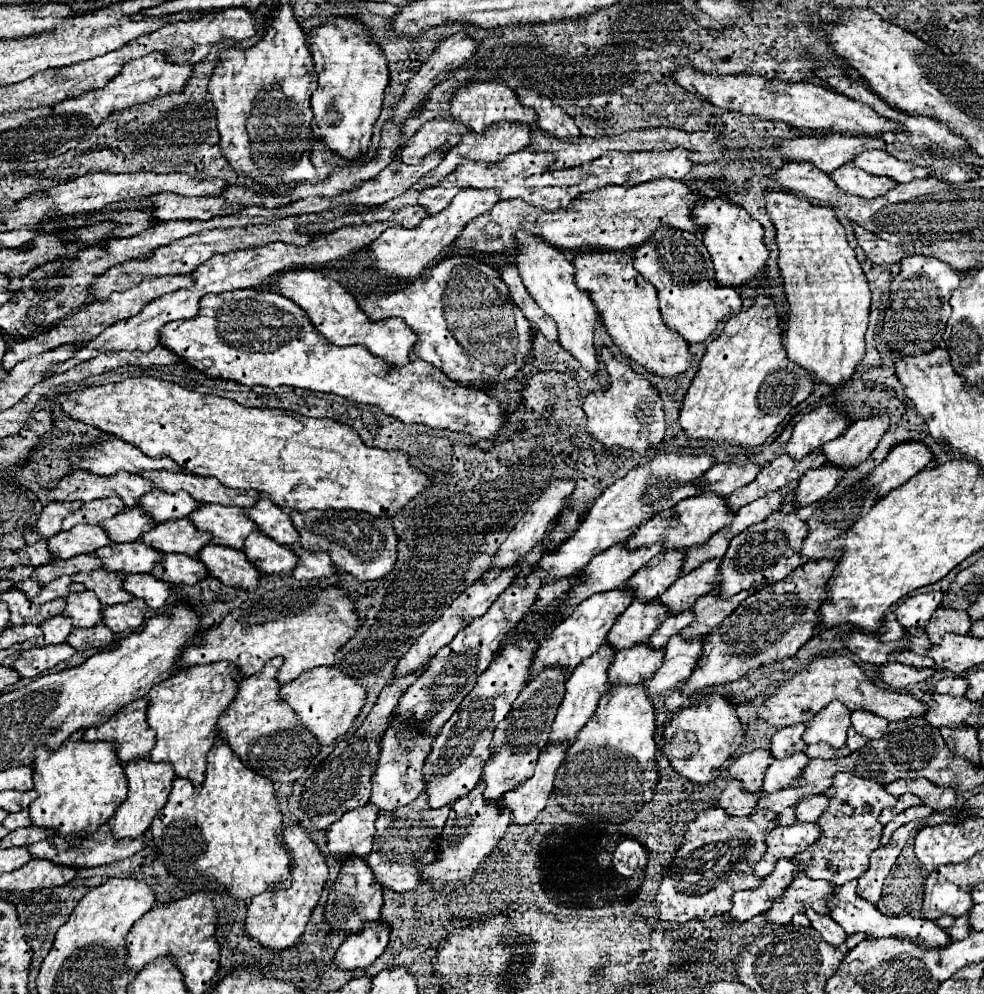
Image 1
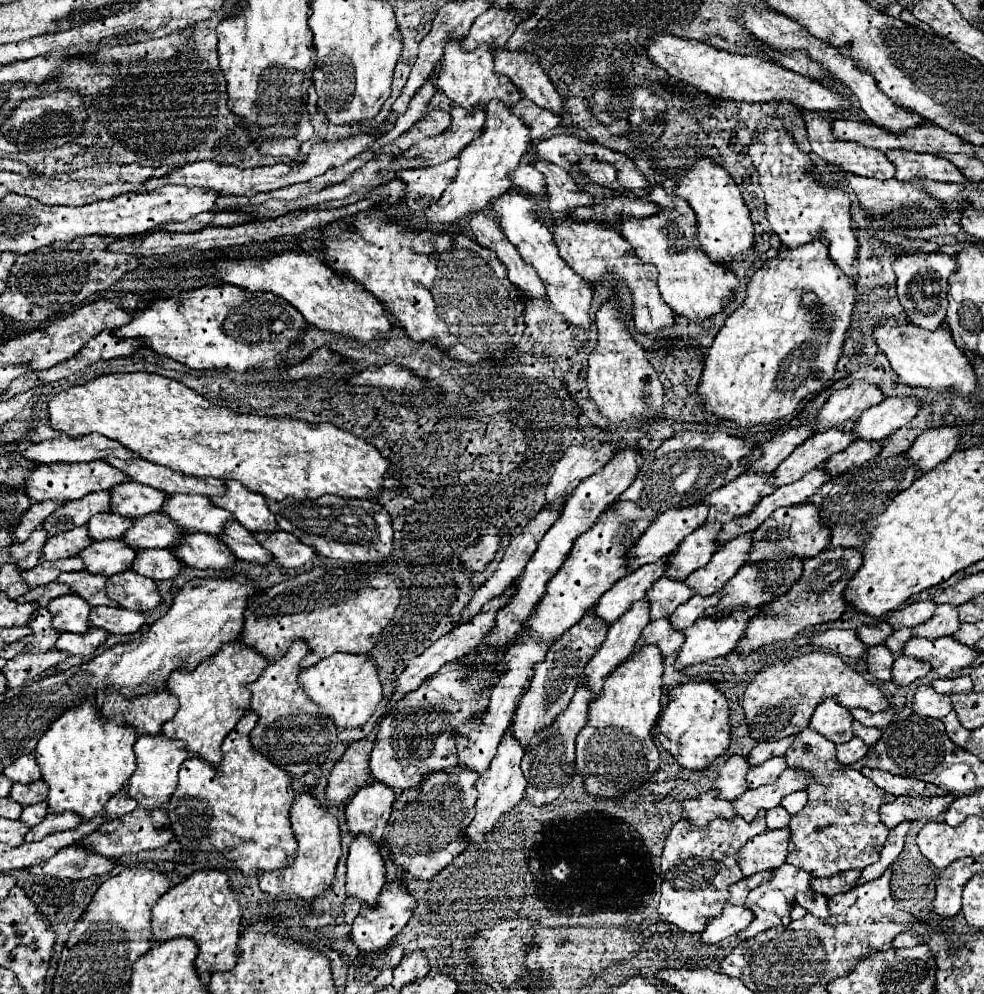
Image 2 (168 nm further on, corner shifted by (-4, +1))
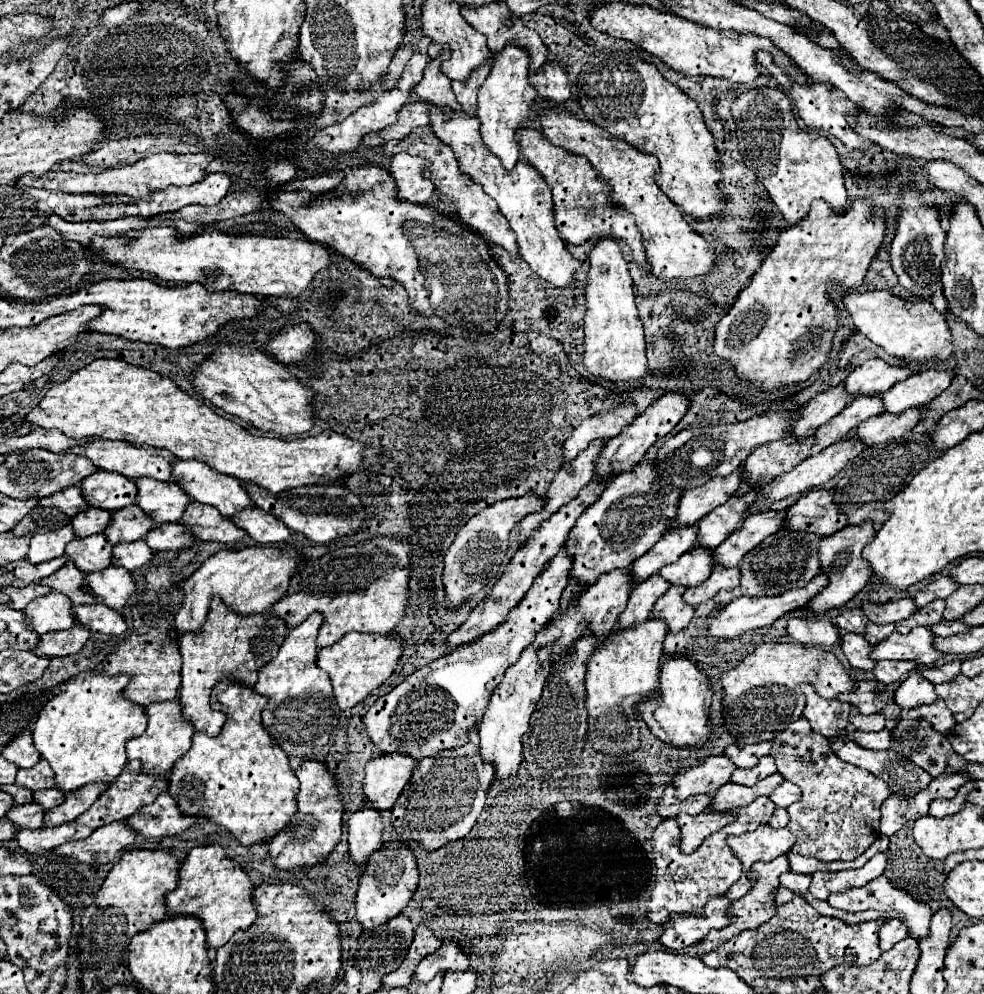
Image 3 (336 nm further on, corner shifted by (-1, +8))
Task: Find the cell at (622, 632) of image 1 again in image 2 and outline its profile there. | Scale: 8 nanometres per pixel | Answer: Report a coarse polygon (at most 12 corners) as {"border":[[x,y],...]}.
{"border":[[658,579],[646,593],[652,619],[670,617],[694,591],[684,581]]}

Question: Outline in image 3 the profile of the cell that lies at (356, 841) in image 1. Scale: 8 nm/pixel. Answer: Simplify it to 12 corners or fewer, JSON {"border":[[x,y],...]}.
{"border":[[387,754],[365,766],[365,802],[389,810],[415,760]]}

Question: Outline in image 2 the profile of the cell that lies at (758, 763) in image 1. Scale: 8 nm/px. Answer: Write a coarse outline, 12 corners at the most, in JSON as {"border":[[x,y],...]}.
{"border":[[742,755],[728,757],[714,781],[718,797],[740,797],[748,765]]}

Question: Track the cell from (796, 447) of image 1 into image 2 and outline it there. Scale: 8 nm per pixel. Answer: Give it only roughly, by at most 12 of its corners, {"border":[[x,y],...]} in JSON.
{"border":[[866,381],[834,391],[816,417],[818,431],[858,421],[884,399]]}

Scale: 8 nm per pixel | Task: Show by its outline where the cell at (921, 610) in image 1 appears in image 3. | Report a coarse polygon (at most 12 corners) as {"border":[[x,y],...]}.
{"border":[[911,598],[887,604],[863,604],[873,624],[889,624],[913,616]]}

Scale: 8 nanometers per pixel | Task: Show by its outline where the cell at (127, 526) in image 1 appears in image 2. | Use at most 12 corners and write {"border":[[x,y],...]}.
{"border":[[100,513],[88,521],[94,541],[122,539],[134,519]]}

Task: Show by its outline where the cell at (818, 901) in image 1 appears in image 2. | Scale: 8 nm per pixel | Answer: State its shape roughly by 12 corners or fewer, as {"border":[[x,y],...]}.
{"border":[[788,863],[768,883],[748,893],[752,923],[742,941],[790,923],[796,891],[810,889],[810,875]]}

